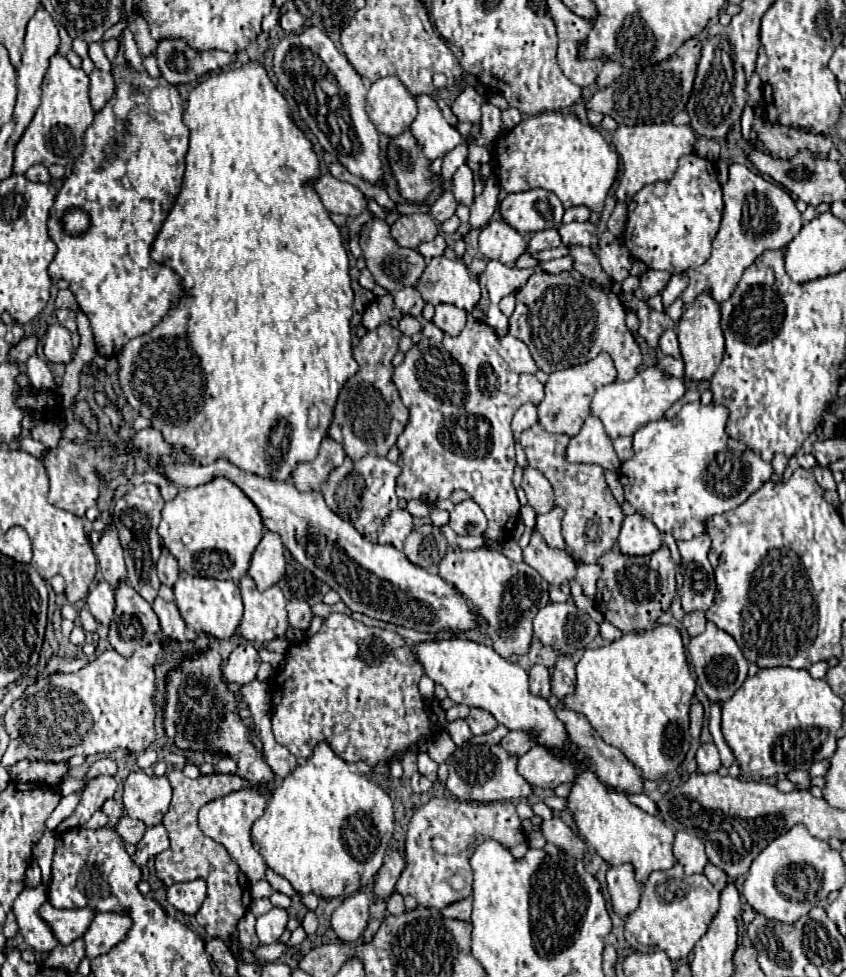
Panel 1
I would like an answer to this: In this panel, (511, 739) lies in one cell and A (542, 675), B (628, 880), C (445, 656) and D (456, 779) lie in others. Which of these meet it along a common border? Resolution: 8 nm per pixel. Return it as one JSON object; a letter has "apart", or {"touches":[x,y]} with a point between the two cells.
{"A":"apart","B":"apart","C":{"touches":[526,730]},"D":{"touches":[507,751]}}

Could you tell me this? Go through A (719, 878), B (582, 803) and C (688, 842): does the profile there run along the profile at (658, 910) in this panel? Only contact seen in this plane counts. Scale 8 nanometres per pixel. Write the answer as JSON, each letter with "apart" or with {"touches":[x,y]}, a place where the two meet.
{"A":{"touches":[710,882]},"B":{"touches":[658,870]},"C":{"touches":[685,869]}}

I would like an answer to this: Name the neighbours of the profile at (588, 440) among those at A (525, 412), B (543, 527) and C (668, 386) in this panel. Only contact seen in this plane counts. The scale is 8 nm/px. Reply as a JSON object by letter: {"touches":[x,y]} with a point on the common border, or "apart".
{"A":"apart","B":"apart","C":{"touches":[602,425]}}

